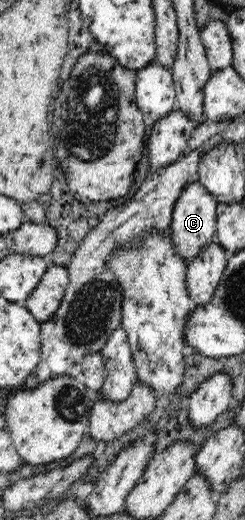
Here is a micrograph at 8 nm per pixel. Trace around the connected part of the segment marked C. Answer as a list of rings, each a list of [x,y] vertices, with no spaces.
[[[200,183],[187,185],[185,191],[183,191],[179,200],[177,200],[172,214],[172,223],[169,227],[169,236],[171,236],[174,249],[178,254],[177,256],[185,262],[185,266],[190,261],[193,261],[195,256],[201,255],[201,251],[207,249],[211,245],[210,243],[217,242],[215,235],[217,207],[217,200]]]

